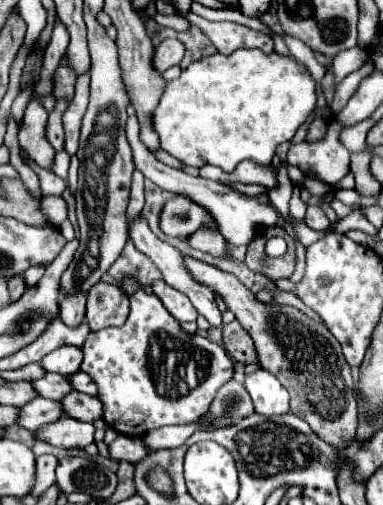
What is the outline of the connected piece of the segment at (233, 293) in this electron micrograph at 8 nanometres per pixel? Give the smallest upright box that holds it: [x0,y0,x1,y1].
[186,257,358,449]

